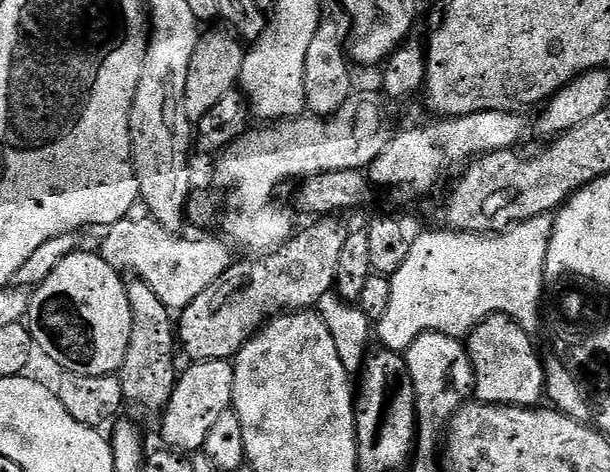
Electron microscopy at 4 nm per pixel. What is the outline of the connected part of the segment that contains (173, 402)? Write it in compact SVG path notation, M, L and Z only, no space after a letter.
M197 361L179 374L176 389L162 414L160 425L163 443L169 450L181 455L203 450L207 435L221 418L222 413L232 409L234 395L234 364L232 361Z

